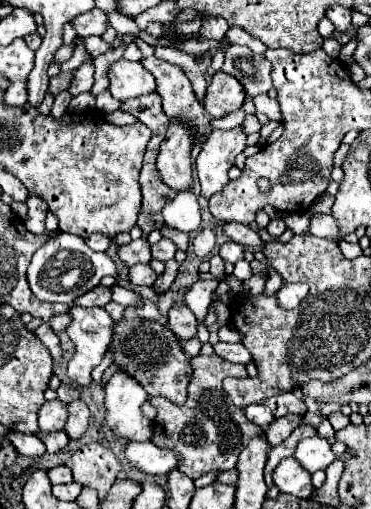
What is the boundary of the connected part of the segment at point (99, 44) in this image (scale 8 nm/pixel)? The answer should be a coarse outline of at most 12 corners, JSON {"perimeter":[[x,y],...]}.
{"perimeter":[[101,36],[85,38],[85,46],[93,58],[113,48]]}

